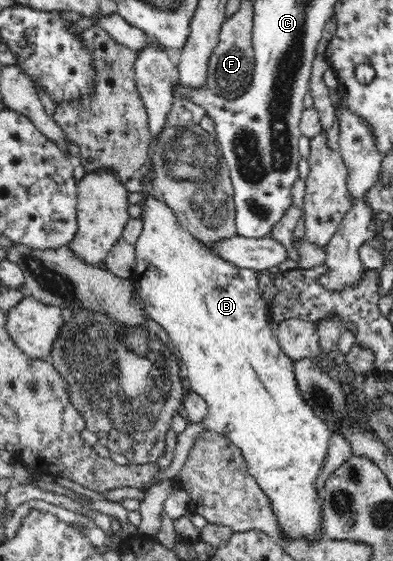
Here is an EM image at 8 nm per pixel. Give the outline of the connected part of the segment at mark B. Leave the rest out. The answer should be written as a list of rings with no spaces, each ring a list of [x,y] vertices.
[[[143,48],[137,52],[140,54],[134,65],[134,76],[148,114],[151,147],[149,147],[149,159],[145,163],[147,164],[145,177],[141,181],[142,198],[137,203],[141,208],[140,220],[143,222],[143,229],[134,245],[136,253],[134,278],[147,314],[165,329],[169,340],[179,352],[188,392],[200,395],[208,405],[205,419],[199,423],[188,423],[182,434],[177,436],[174,458],[170,466],[159,471],[152,482],[143,485],[140,490],[144,494],[146,489],[155,483],[174,480],[194,447],[197,435],[201,431],[216,431],[228,437],[241,451],[248,472],[269,497],[271,510],[277,518],[283,540],[287,542],[303,540],[307,544],[320,542],[326,539],[325,531],[322,531],[324,494],[322,490],[317,490],[315,483],[328,456],[328,443],[333,427],[317,417],[316,412],[299,392],[295,361],[281,350],[276,327],[271,320],[273,317],[271,305],[259,289],[259,276],[263,275],[262,271],[237,267],[204,246],[184,228],[184,225],[181,225],[173,209],[152,192],[152,179],[155,175],[152,168],[154,143],[167,127],[167,116],[173,107],[172,87],[177,84],[177,66],[159,48]]]

